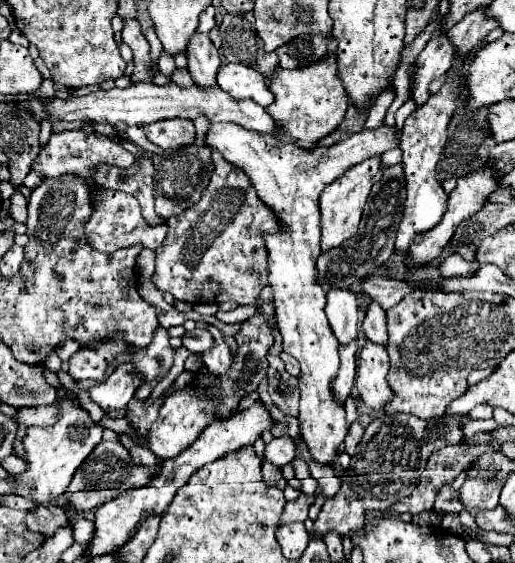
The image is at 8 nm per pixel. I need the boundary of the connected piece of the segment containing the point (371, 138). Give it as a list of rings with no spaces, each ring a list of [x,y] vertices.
[[[209,123],[205,133],[205,145],[217,149],[231,165],[239,167],[251,181],[257,197],[273,211],[279,231],[263,233],[267,249],[267,273],[269,287],[273,289],[277,327],[283,337],[283,351],[295,357],[301,365],[299,375],[299,427],[301,437],[307,443],[311,459],[321,465],[335,465],[339,445],[347,435],[345,409],[335,403],[331,395],[331,379],[339,369],[339,341],[335,339],[327,317],[325,317],[325,291],[317,283],[317,257],[319,247],[319,195],[349,167],[363,163],[369,157],[381,155],[389,149],[399,147],[395,129],[381,125],[373,131],[361,131],[349,135],[331,147],[317,147],[315,151],[295,151],[295,147],[275,147],[271,135],[247,131],[235,123]]]

